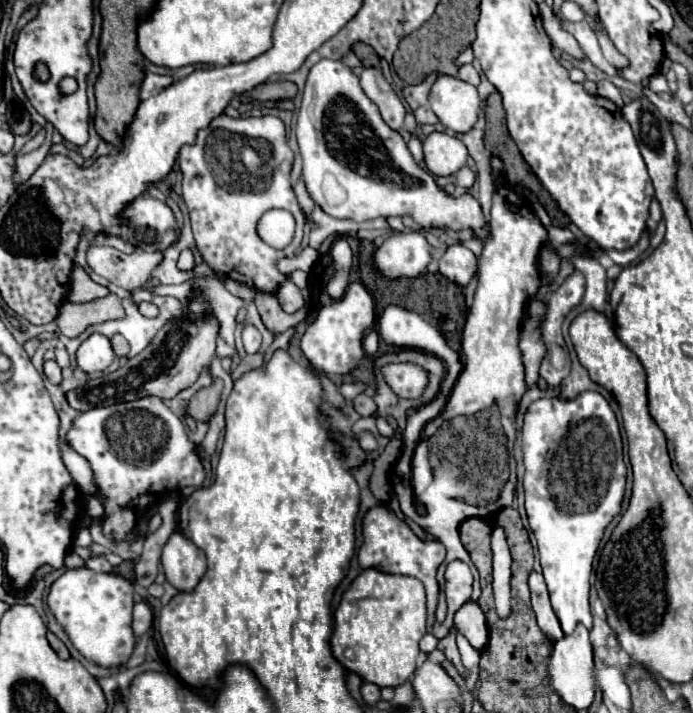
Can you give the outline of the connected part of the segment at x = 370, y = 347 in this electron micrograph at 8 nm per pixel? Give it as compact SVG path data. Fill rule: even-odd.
M373 329L371 333L365 335L365 339L362 341L363 349L367 353L367 357L373 357L377 353L377 345L379 345L379 337L377 337L377 331Z

